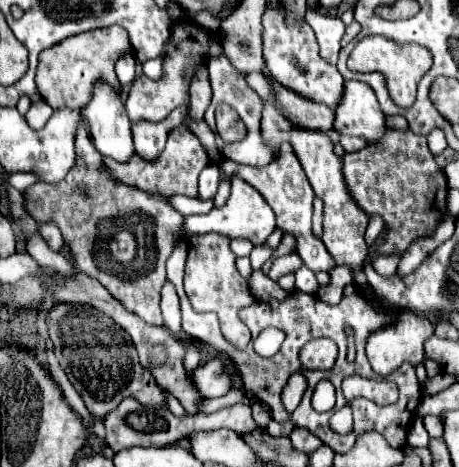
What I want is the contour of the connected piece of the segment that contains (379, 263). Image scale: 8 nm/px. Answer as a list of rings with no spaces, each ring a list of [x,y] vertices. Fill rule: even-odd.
[[[400,255],[377,256],[373,261],[373,267],[383,277],[390,277],[396,273]]]

